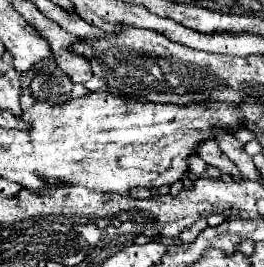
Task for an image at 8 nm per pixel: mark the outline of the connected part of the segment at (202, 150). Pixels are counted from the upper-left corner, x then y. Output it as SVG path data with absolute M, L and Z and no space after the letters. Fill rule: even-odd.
M201 141L201 145L195 151L207 165L219 167L223 173L231 173L233 177L241 177L239 169L229 161L229 157L217 147L215 141Z

